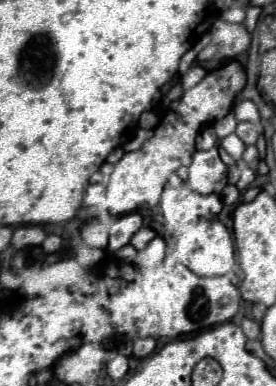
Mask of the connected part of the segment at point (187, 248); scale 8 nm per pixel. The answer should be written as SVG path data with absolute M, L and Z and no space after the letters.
M203 219L199 223L189 225L185 233L177 239L173 255L179 263L183 263L187 269L191 269L199 277L219 277L219 275L229 273L231 267L235 265L233 237L225 229L225 225L219 223L217 219Z

